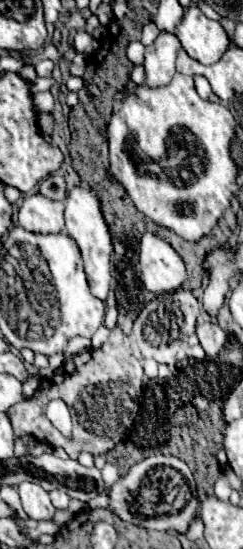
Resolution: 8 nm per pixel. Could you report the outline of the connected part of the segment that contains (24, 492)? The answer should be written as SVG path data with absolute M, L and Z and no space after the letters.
M21 482L17 486L21 496L23 510L33 520L51 520L55 514L55 506L49 500L49 494L35 482Z

